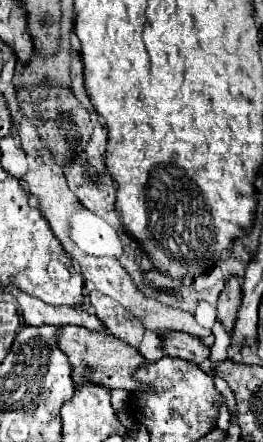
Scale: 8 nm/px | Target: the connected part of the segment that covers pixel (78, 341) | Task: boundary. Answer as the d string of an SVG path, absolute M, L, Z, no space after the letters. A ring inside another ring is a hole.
M59 326L57 332L57 346L67 354L69 364L71 364L71 378L75 386L83 384L83 378L91 384L105 386L109 390L113 388L123 388L129 392L137 392L139 386L135 386L135 380L131 374L145 362L145 358L139 354L139 350L131 348L123 340L115 336L107 336L101 332L91 332L81 326Z

